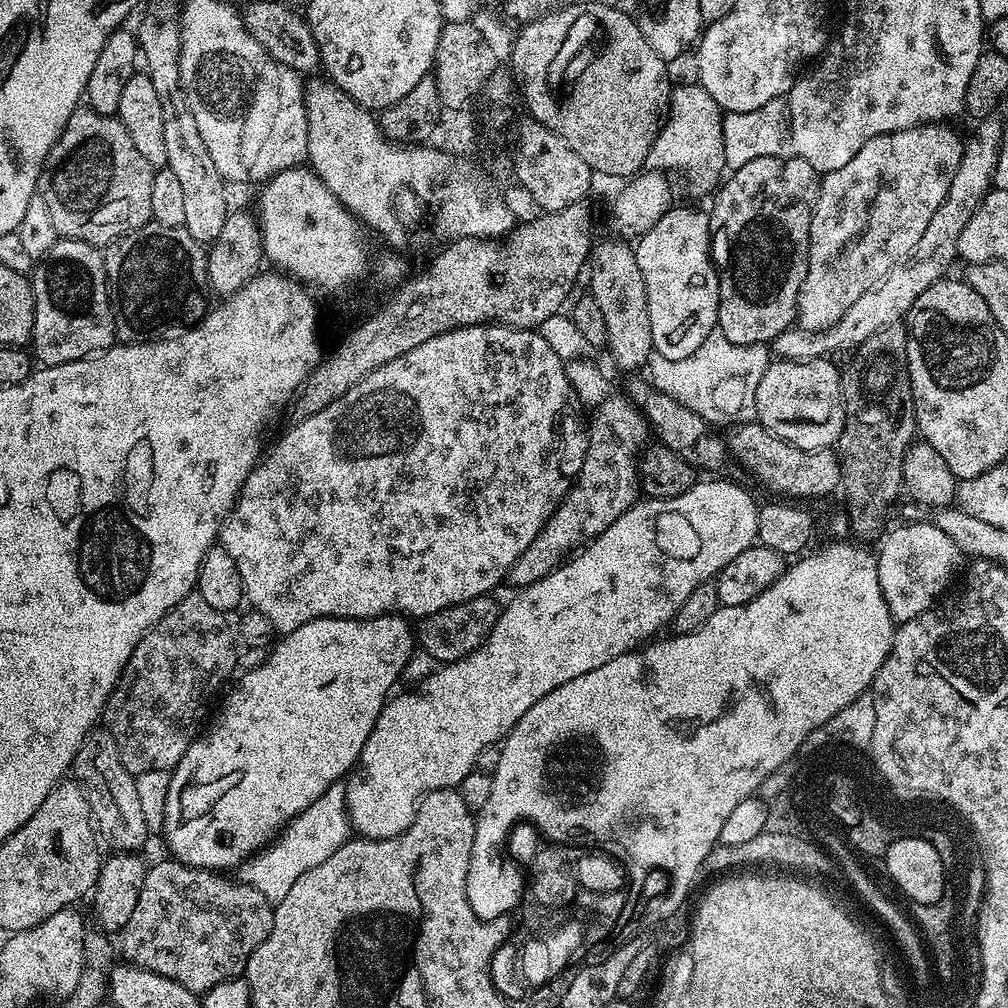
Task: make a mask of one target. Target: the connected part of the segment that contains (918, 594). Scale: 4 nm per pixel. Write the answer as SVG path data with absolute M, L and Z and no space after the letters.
M905 522L900 526L901 528L894 529L892 533L889 531L883 537L884 553L876 556L884 604L889 607L896 622L914 618L933 607L943 597L940 595L943 594L944 587L951 582L956 567L962 561L962 555L954 540L938 526Z

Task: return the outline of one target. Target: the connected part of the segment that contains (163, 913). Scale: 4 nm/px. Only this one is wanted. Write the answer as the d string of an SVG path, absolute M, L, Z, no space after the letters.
M167 858L168 860L160 860L156 865L149 867L144 874L142 882L142 894L138 894L138 906L134 906L134 914L130 914L130 922L126 922L124 931L119 937L120 944L124 947L123 959L132 965L153 971L154 974L160 974L164 978L173 979L174 982L180 983L186 988L197 994L209 992L214 986L218 986L218 982L223 980L231 980L239 977L245 971L250 954L259 944L266 942L266 938L272 929L274 922L274 904L273 901L267 900L258 890L254 890L254 886L245 884L239 879L227 880L227 875L217 874L215 871L206 868L191 868L182 863L181 860L175 858Z

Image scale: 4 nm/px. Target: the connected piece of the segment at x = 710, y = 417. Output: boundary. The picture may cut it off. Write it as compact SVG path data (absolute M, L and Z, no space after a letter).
M713 334L690 354L690 358L651 361L651 387L657 392L667 392L680 404L694 410L713 426L731 425L733 422L748 422L756 415L758 382L766 374L770 352L763 344L735 344L722 334Z

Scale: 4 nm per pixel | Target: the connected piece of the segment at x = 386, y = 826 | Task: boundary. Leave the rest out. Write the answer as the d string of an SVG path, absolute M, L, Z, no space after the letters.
M720 478L704 479L695 483L690 490L686 490L680 497L668 499L644 498L633 504L630 510L626 510L626 514L622 514L622 518L615 520L602 535L596 537L595 540L587 541L575 555L553 568L549 576L543 576L541 580L534 582L529 588L519 589L515 593L517 596L509 602L508 606L506 604L506 607L501 611L493 629L490 630L480 647L473 650L468 656L462 657L461 660L437 667L437 672L430 673L413 692L404 692L401 696L396 697L393 695L381 707L380 717L376 719L376 725L370 730L370 738L366 742L366 746L362 746L362 754L356 761L355 768L347 777L344 789L351 827L355 831L357 828L360 831L357 833L361 837L370 840L385 840L402 834L411 826L412 820L416 816L420 797L439 788L456 788L460 785L462 778L466 778L466 774L470 774L475 769L478 754L482 754L484 748L499 745L507 736L508 731L518 722L518 718L522 718L522 714L526 714L526 710L530 710L530 706L534 706L534 702L538 702L538 698L546 698L546 694L550 694L550 690L562 686L562 682L570 682L570 678L590 674L590 670L598 670L598 666L606 666L606 662L610 662L622 654L641 647L645 642L651 641L659 633L656 631L664 623L667 625L674 620L676 611L686 601L686 598L690 597L695 587L719 576L720 571L726 565L734 562L734 558L738 558L738 554L742 554L742 550L751 548L757 543L756 531L760 521L757 501L752 501L752 496L746 489L739 488L738 485L731 484L728 480L716 480Z

